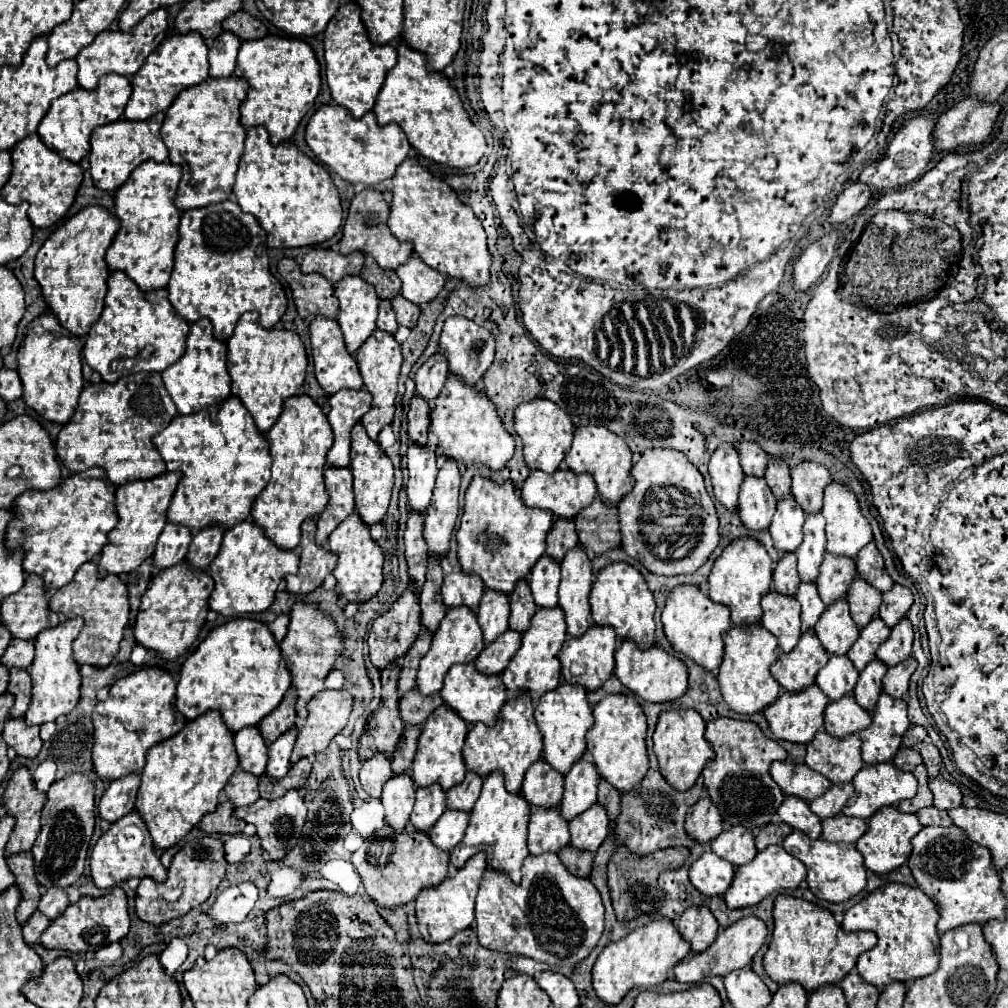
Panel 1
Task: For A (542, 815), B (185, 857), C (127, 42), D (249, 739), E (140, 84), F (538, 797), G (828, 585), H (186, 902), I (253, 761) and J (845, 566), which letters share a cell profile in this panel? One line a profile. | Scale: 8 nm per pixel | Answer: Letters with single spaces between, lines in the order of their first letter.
A
B H
C
D I
E
F
G J

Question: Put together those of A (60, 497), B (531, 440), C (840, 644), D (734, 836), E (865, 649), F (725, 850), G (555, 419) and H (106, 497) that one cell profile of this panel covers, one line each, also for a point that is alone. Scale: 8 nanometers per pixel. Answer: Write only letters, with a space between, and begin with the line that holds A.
A H
B G
C
D F
E

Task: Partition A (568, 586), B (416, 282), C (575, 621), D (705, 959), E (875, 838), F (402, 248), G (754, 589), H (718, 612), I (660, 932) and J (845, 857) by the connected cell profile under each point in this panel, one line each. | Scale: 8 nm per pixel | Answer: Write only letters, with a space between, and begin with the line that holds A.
A C
B
D
E
F
G
H
I
J

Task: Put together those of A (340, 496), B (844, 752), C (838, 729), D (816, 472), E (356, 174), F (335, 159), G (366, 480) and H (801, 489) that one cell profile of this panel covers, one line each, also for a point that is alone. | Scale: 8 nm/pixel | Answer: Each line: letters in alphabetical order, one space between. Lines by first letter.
A
B
C
D H
E F
G

